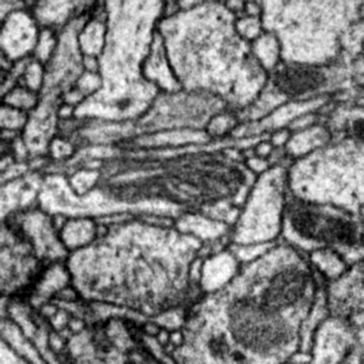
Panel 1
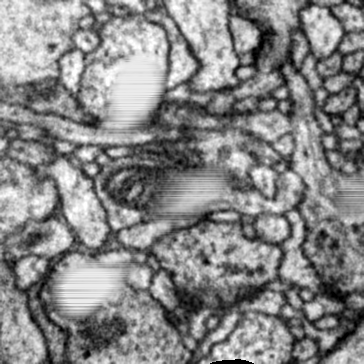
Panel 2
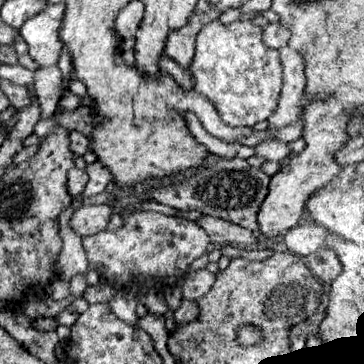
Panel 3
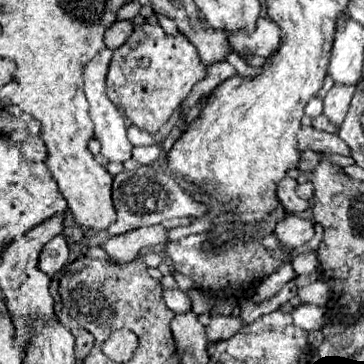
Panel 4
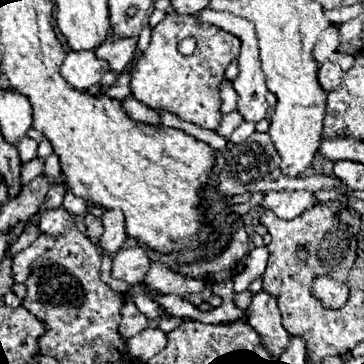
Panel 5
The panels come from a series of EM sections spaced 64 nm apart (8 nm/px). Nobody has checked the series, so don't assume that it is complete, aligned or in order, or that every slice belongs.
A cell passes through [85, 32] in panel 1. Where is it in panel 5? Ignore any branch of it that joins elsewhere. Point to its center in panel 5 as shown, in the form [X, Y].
[81, 69]

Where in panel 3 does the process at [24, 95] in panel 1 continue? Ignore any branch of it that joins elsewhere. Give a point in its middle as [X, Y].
[15, 74]

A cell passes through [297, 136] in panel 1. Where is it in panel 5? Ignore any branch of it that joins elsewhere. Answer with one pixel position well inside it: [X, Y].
[331, 74]

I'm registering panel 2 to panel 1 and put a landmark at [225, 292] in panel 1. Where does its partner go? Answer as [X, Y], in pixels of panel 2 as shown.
[129, 295]

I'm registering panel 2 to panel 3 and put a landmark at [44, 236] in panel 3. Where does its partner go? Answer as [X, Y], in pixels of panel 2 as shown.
[316, 240]

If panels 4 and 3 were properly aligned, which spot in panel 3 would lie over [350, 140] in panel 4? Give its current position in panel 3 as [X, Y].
[33, 117]

